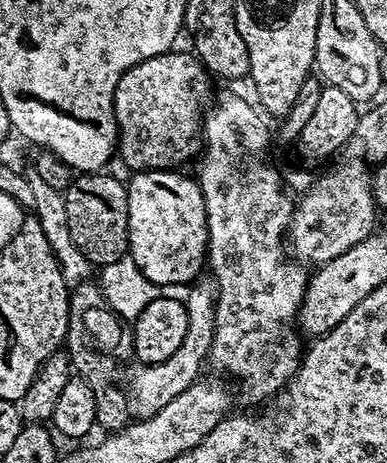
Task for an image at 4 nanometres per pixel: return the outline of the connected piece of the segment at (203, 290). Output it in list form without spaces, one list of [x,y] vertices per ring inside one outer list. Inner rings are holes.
[[[196,285],[194,287],[196,290],[185,298],[189,316],[189,332],[181,348],[177,348],[177,352],[173,352],[173,356],[169,356],[169,360],[161,364],[132,365],[131,375],[128,378],[126,375],[127,408],[136,419],[151,418],[157,412],[161,412],[161,408],[165,408],[169,400],[177,400],[177,396],[181,396],[185,388],[189,388],[197,381],[200,377],[199,369],[208,361],[215,331],[215,291],[210,285],[198,286]]]

